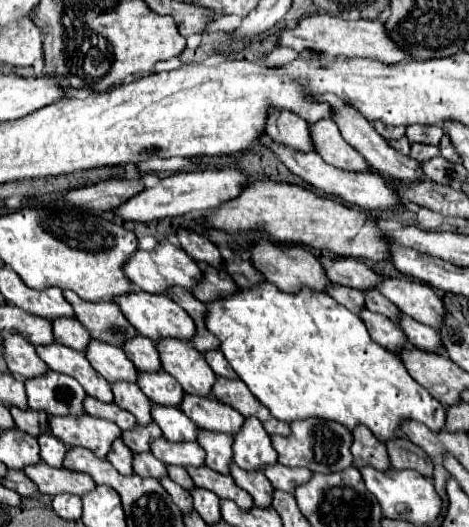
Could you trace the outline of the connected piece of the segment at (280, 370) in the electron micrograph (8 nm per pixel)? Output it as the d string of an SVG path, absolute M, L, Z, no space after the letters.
M264 282L250 290L240 290L230 298L216 300L206 308L206 326L222 342L222 354L238 378L276 420L290 424L306 418L322 418L338 422L348 430L362 424L382 442L394 438L398 428L408 420L424 422L432 432L446 428L446 406L432 398L430 392L408 374L396 354L378 346L370 338L368 328L356 314L342 308L342 304L334 302L328 294L312 292L308 288L300 294L288 294L274 284Z

